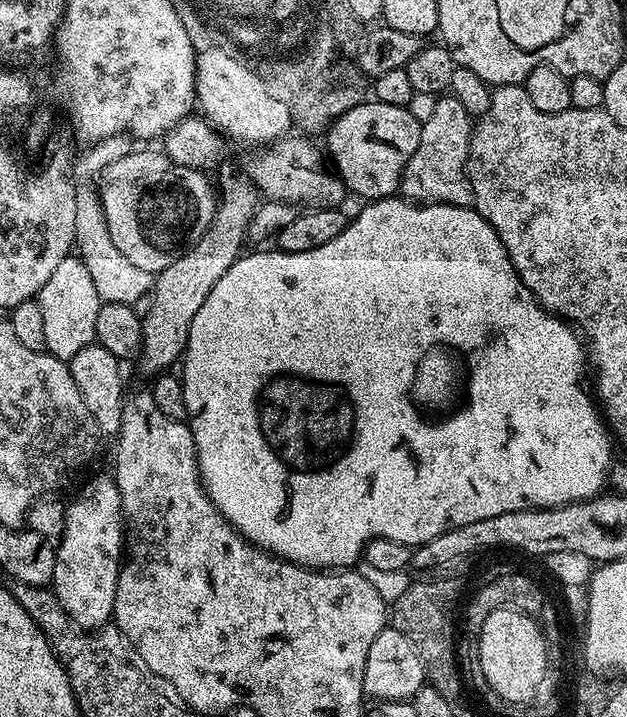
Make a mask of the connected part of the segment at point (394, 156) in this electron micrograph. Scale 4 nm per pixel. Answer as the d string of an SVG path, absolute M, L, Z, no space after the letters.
M369 99L341 112L328 128L326 152L331 167L351 195L353 192L356 196L365 196L363 199L368 202L395 197L400 191L404 167L414 150L418 150L420 126L418 118L414 118L408 108L386 106L386 102Z

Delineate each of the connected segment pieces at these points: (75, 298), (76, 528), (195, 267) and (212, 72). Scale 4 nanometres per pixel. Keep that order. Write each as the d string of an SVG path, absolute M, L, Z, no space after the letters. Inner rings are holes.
M69 254L62 260L43 286L37 300L45 324L46 350L49 355L70 362L74 354L95 341L98 310L103 302L96 292L92 275L79 257Z
M111 475L96 476L84 484L84 489L71 501L67 501L64 510L64 535L56 544L54 578L50 588L55 592L62 610L72 619L80 630L95 630L105 627L112 620L114 594L118 590L118 574L122 563L124 547L124 515L118 486Z
M226 177L218 184L218 203L212 225L204 231L202 238L198 238L191 248L185 248L177 260L170 262L170 266L155 277L150 291L152 305L142 318L142 342L138 353L142 371L163 373L183 357L194 314L198 314L202 302L206 302L206 294L214 290L214 282L218 282L242 255L240 247L245 247L248 227L258 207L256 198L258 191L251 179Z
M207 51L200 58L200 101L202 108L199 115L229 141L267 146L281 139L293 127L288 101L276 104L276 100L264 92L264 84L252 76L252 72L240 68L236 60L228 60L228 56L220 52Z

